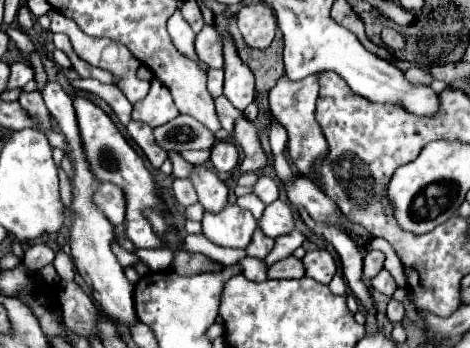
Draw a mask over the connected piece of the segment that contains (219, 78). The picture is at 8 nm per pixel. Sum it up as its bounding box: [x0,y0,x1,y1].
[208,68,224,98]

